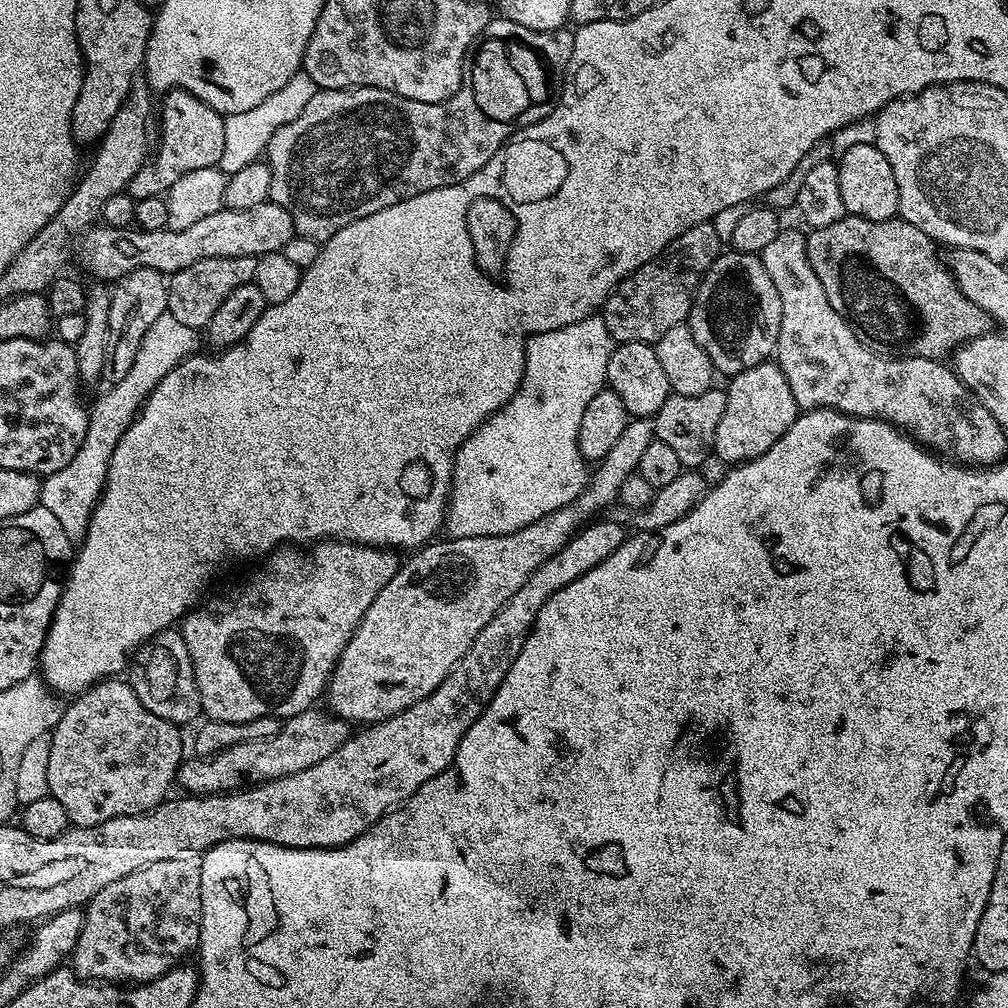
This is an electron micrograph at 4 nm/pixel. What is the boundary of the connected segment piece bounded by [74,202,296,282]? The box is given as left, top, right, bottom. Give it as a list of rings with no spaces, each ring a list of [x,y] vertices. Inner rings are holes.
[[[265,202],[250,210],[234,210],[227,206],[219,208],[214,214],[194,222],[194,226],[186,226],[186,230],[159,228],[149,232],[136,226],[127,228],[109,228],[107,226],[92,226],[80,233],[74,244],[74,260],[81,264],[90,275],[96,276],[100,282],[115,282],[134,270],[149,268],[165,274],[178,270],[186,270],[186,266],[194,266],[194,262],[202,262],[202,258],[246,258],[247,256],[262,257],[271,252],[283,250],[286,242],[296,235],[296,227],[291,214],[277,204]]]

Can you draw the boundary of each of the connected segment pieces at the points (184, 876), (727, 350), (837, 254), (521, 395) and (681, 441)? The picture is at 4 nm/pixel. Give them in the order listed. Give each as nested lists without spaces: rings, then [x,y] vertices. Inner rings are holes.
[[[185,854],[173,860],[159,860],[154,862],[152,867],[143,868],[134,874],[126,874],[126,878],[118,878],[118,882],[110,882],[98,894],[94,894],[83,909],[84,925],[81,933],[78,934],[77,944],[70,955],[70,967],[73,972],[82,980],[93,982],[107,982],[121,986],[135,986],[138,984],[149,984],[151,980],[158,979],[162,974],[166,974],[171,968],[177,967],[188,955],[195,953],[200,946],[200,923],[202,922],[202,862],[200,856],[196,854]]]
[[[735,250],[721,254],[700,279],[686,323],[698,346],[702,346],[706,354],[710,354],[710,362],[717,373],[724,375],[725,372],[725,377],[731,378],[742,370],[750,370],[750,366],[765,363],[776,350],[778,330],[782,326],[782,298],[778,298],[778,290],[774,290],[774,282],[770,282],[770,274],[766,274],[763,259],[751,252]]]
[[[846,214],[830,226],[811,229],[806,250],[830,306],[873,352],[943,361],[966,341],[989,331],[989,316],[962,294],[936,253],[936,241],[910,222],[899,218],[874,222]]]
[[[603,315],[582,318],[570,326],[549,332],[533,332],[524,345],[524,377],[510,402],[499,408],[489,420],[482,422],[466,442],[456,451],[452,471],[452,490],[444,528],[451,538],[478,538],[514,534],[538,518],[546,518],[554,510],[574,502],[588,485],[590,468],[578,446],[578,430],[582,413],[590,406],[590,398],[606,386],[610,354],[614,341],[606,330]]]
[[[713,386],[706,390],[706,394],[694,394],[693,396],[678,396],[670,394],[666,402],[656,411],[654,417],[655,439],[666,442],[678,454],[678,462],[681,469],[696,470],[713,455],[714,433],[718,431],[718,421],[726,410],[727,391],[723,387]]]

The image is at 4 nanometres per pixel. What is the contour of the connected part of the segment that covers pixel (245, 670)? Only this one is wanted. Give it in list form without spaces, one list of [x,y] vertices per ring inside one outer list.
[[[327,539],[313,543],[311,546],[281,546],[267,553],[265,560],[268,561],[249,580],[244,580],[241,584],[236,584],[233,588],[218,593],[217,596],[209,595],[203,603],[193,608],[184,617],[178,630],[186,642],[188,653],[192,659],[203,715],[208,720],[217,720],[218,722],[254,722],[258,718],[267,716],[287,718],[309,711],[315,705],[312,703],[319,696],[321,699],[325,695],[328,679],[332,677],[332,671],[336,669],[338,658],[344,647],[350,642],[350,638],[358,630],[364,615],[370,610],[370,604],[374,602],[374,598],[378,598],[382,586],[386,586],[386,582],[390,582],[390,578],[394,578],[394,574],[400,569],[402,560],[401,557],[396,556],[399,555],[387,548],[376,548],[373,544],[354,544],[350,540]]]

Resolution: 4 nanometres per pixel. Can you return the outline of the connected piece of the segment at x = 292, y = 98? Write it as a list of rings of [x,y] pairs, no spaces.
[[[301,70],[294,74],[294,78],[290,78],[290,82],[286,82],[286,86],[282,86],[282,90],[274,90],[274,94],[270,94],[270,98],[264,99],[258,106],[242,110],[242,114],[225,116],[225,142],[218,163],[220,171],[231,174],[257,163],[267,153],[270,138],[274,138],[279,128],[286,126],[288,122],[294,122],[294,118],[298,118],[298,114],[306,110],[316,91],[318,89],[314,78]]]

